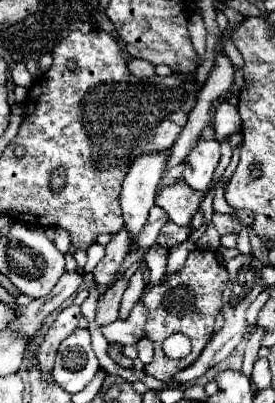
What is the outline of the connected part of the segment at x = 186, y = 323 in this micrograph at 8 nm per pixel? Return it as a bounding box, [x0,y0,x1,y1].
[141,249,227,381]

